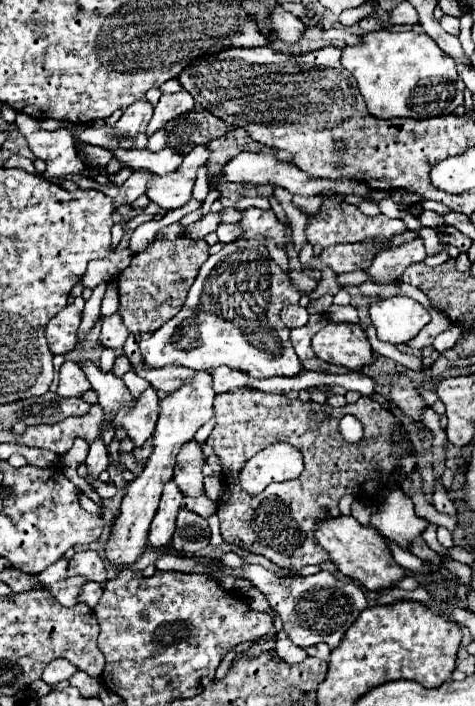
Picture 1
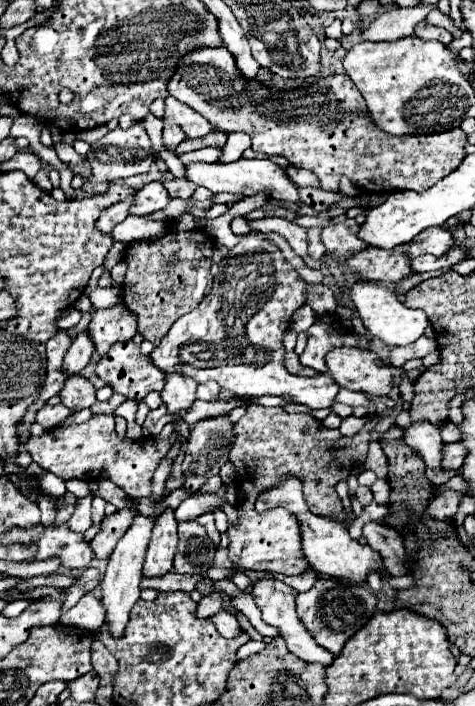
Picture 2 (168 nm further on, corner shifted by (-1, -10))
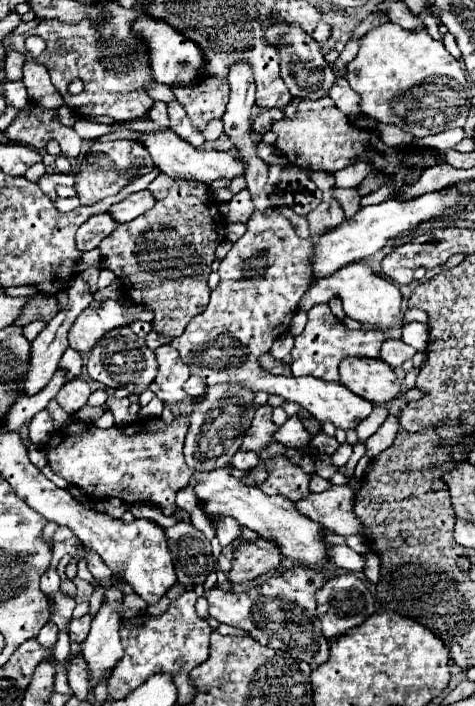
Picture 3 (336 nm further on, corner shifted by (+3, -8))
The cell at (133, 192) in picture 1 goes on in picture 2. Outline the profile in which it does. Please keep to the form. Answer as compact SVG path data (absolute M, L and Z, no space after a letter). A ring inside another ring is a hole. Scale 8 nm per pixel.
M130 195L124 201L120 201L120 203L108 207L108 209L104 209L100 213L98 221L96 221L96 229L102 231L102 233L110 233L114 229L114 225L118 225L120 221L124 221L128 217L128 209L132 205L132 199L134 199L134 195Z

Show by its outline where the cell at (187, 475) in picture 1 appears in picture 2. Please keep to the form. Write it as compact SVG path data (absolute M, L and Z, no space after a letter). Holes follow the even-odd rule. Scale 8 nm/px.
M220 415L214 419L202 419L192 427L188 437L188 451L182 463L182 471L186 477L184 487L190 493L196 493L206 483L208 477L218 475L222 463L228 461L228 451L232 449L232 425L234 421L230 421L226 415Z

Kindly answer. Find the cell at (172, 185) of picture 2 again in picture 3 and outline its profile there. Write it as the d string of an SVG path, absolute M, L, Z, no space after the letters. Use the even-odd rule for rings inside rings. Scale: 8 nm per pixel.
M160 173L152 185L152 195L156 197L156 205L148 211L136 217L134 221L120 223L114 233L110 233L102 243L102 263L110 263L110 267L124 285L124 295L128 295L134 303L144 305L154 311L152 319L152 331L166 337L178 337L180 331L184 331L184 325L188 321L206 309L210 299L210 287L208 287L208 275L210 265L214 261L216 247L226 239L226 219L216 209L216 201L206 185L196 185L196 181L176 181L164 173ZM170 267L198 267L198 275L186 275L186 277L172 277Z

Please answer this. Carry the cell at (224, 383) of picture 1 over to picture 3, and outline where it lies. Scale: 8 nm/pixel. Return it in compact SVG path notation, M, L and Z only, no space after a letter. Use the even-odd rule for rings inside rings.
M194 375L184 383L184 391L188 395L206 395L206 387L208 385L200 377L194 377Z

